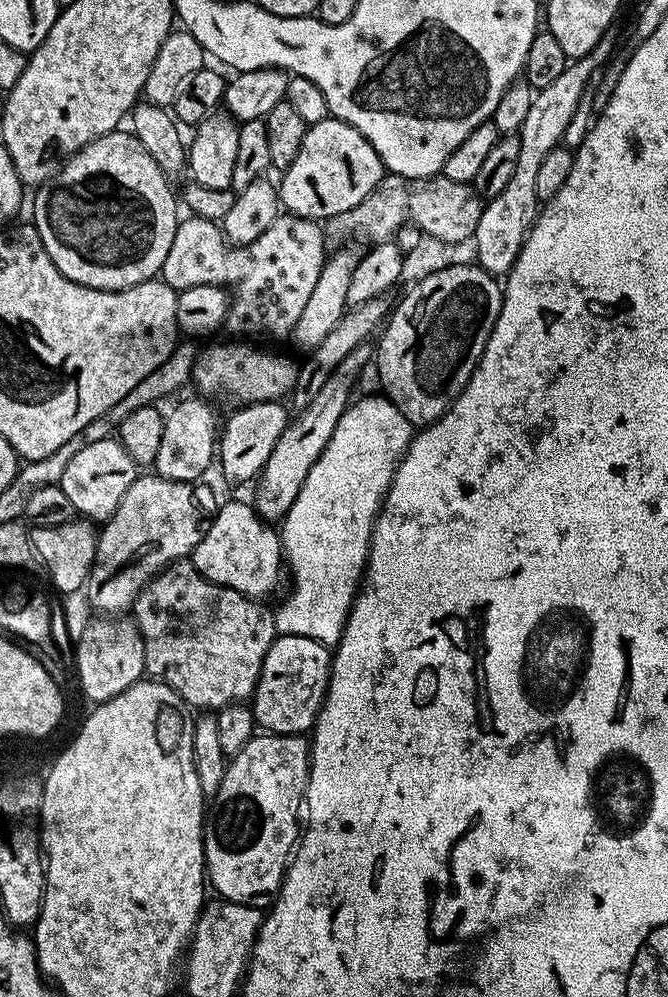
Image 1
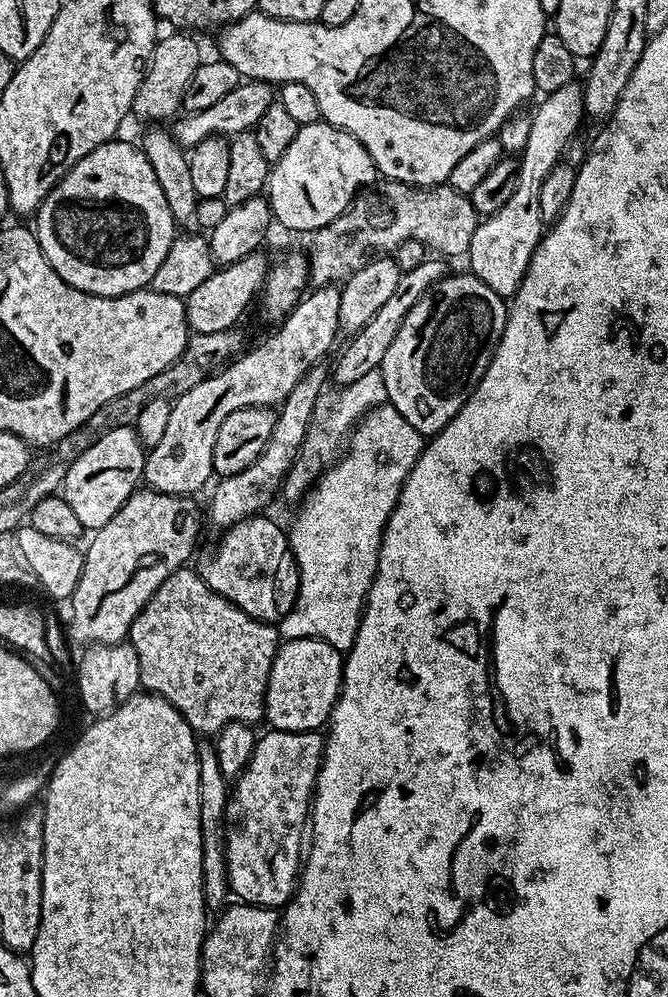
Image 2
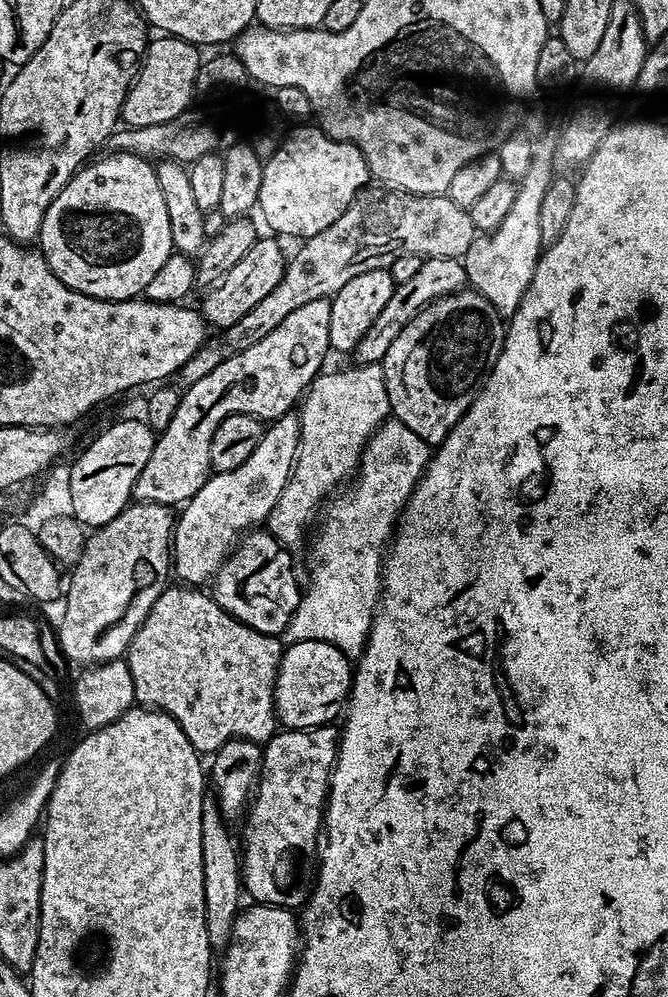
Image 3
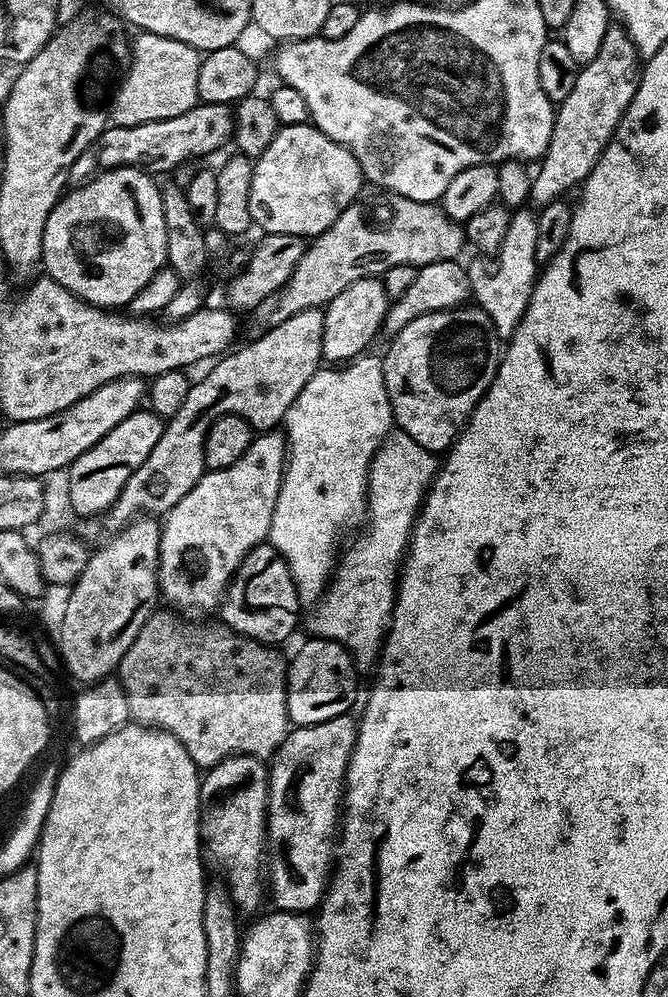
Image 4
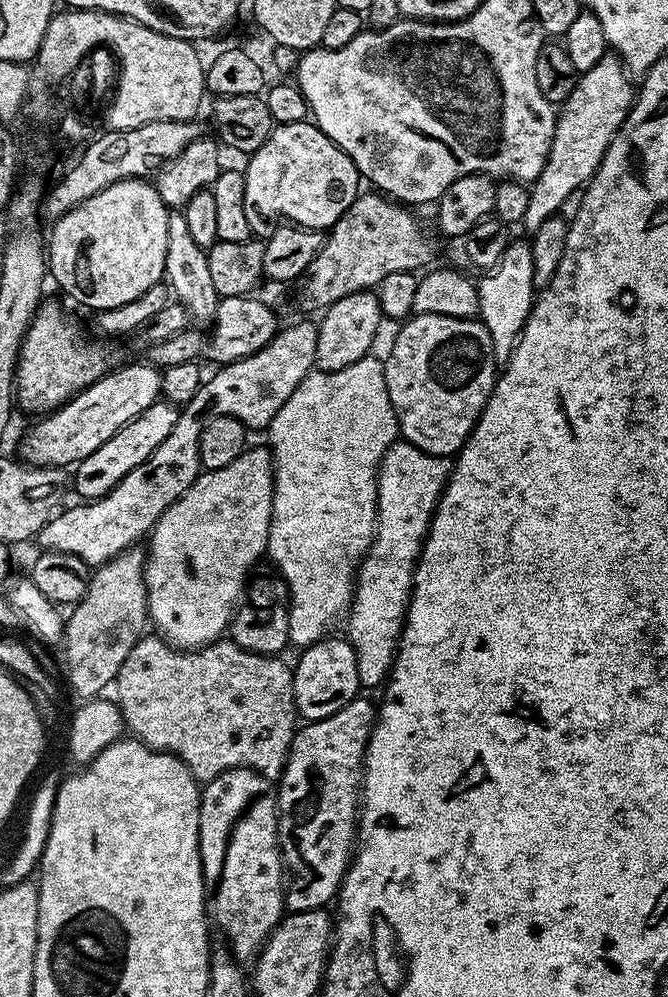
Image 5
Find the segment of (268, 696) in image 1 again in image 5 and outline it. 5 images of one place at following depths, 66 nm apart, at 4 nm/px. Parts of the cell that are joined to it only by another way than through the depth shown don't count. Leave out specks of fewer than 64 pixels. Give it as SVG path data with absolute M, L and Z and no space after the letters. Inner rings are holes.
M325 638L310 645L299 653L296 664L294 660L292 689L296 711L308 722L330 718L330 714L338 714L338 710L342 710L342 706L346 706L351 700L357 699L361 691L358 658L352 645L344 638L332 639Z

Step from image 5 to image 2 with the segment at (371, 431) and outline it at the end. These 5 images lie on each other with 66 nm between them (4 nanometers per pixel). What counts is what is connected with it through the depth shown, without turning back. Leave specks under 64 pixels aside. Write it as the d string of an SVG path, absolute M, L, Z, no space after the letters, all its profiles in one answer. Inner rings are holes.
M379 368L370 370L370 374L358 378L358 382L350 382L336 391L340 392L334 393L333 396L322 395L314 406L310 426L306 430L304 445L300 447L300 455L292 464L282 485L282 496L288 500L303 501L312 485L319 480L321 472L341 455L342 445L347 441L352 429L359 424L361 418L369 410L385 403L388 399L386 382L382 378Z

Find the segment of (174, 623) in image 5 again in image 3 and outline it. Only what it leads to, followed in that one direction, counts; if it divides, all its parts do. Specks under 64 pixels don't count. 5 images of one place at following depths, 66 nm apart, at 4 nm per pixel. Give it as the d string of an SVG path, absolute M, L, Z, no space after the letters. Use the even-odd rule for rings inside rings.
M287 412L265 427L262 442L242 466L209 475L202 490L179 509L174 524L172 566L177 581L188 586L207 585L242 537L267 521L296 464L299 445L299 415Z

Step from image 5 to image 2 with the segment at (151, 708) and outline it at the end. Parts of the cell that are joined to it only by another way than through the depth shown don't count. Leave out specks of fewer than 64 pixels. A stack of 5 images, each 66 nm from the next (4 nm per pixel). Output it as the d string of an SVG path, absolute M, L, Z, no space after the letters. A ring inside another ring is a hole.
M181 566L142 606L138 618L128 627L127 639L138 654L140 686L145 693L166 698L182 714L193 732L215 734L230 722L259 725L264 720L264 695L282 637L275 623L250 618L222 594L210 590L199 571Z

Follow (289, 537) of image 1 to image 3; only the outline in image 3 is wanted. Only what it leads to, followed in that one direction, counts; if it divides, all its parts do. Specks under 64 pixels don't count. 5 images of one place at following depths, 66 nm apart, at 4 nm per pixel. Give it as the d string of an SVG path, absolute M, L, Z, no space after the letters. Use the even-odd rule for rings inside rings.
M395 418L385 420L368 439L364 453L360 455L358 471L351 481L352 488L345 487L337 491L323 505L322 515L315 529L316 537L314 532L311 537L312 549L308 552L308 568L312 573L308 576L308 584L306 580L306 587L298 602L298 610L294 610L282 633L288 644L330 642L330 646L338 646L338 650L342 650L342 654L346 654L349 660L355 662L360 659L380 603L382 565L386 559L386 549L393 539L394 529L401 512L404 511L404 505L408 503L417 482L420 481L420 476L428 467L432 453L433 449L425 440L418 438L418 434L410 430L410 426Z

